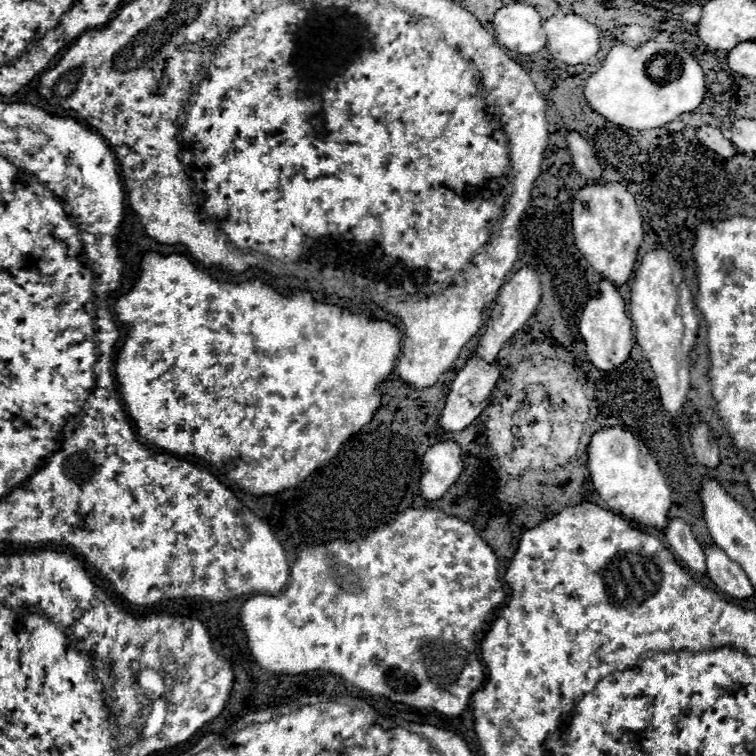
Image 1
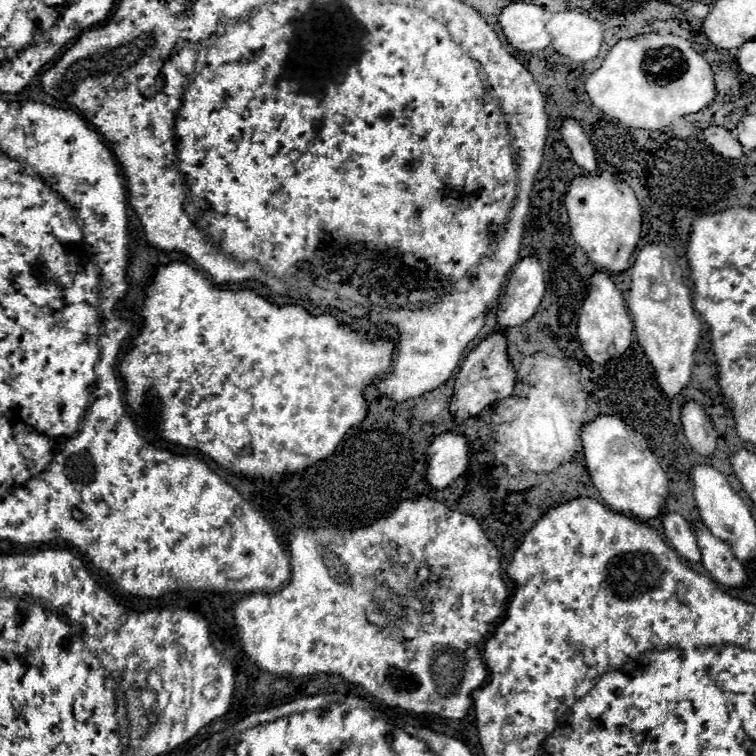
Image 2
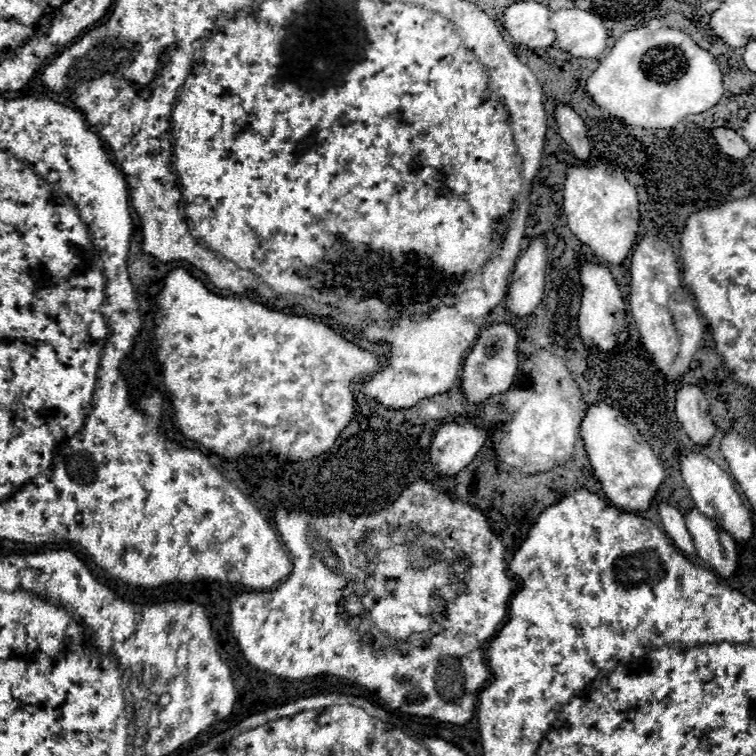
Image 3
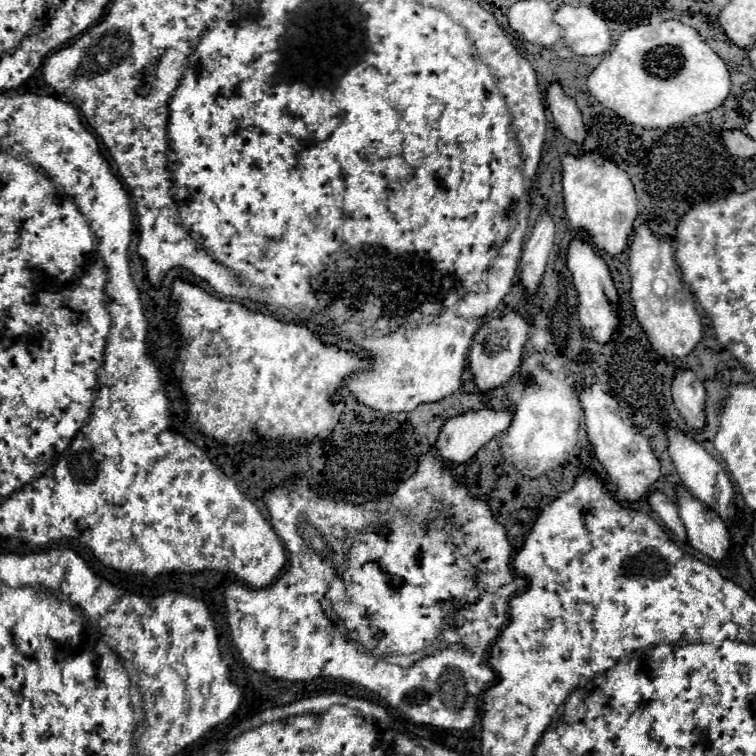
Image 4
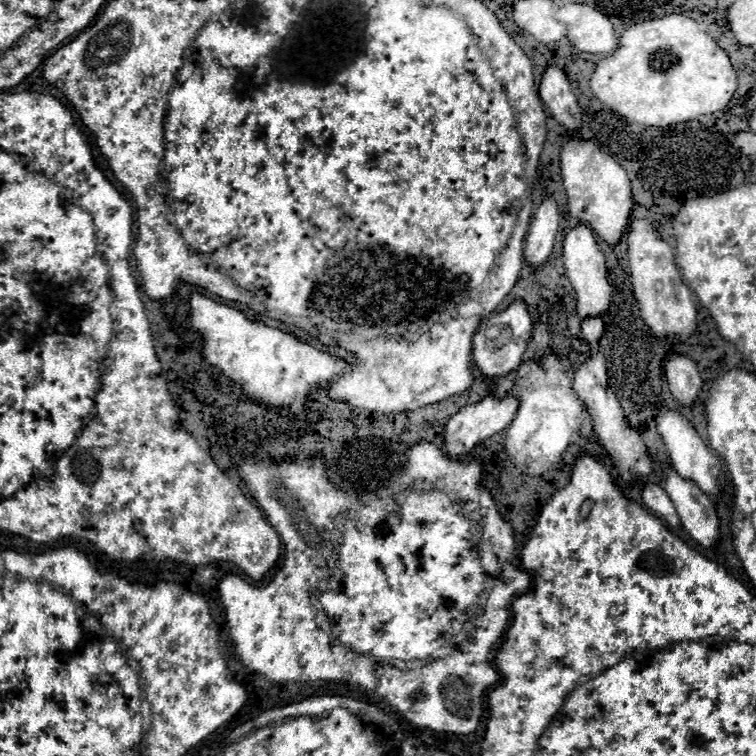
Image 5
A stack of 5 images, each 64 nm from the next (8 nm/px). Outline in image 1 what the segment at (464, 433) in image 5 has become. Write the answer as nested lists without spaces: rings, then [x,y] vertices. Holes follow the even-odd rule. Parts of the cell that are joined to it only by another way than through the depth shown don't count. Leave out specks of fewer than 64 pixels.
[[[438,442],[422,458],[422,476],[418,482],[420,496],[426,502],[440,500],[462,472],[460,446],[456,442]]]

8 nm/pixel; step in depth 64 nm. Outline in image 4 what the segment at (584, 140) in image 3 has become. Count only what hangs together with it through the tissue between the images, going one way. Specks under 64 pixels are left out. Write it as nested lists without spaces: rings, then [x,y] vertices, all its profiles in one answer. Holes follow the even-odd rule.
[[[556,82],[550,84],[546,98],[550,104],[550,112],[554,116],[554,122],[562,132],[562,136],[582,148],[586,140],[586,128],[576,102],[570,96],[566,96]]]

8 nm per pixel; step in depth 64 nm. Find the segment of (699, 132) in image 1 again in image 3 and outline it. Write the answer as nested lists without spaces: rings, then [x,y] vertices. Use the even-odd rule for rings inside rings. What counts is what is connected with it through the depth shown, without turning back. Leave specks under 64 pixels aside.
[[[712,128],[710,134],[714,136],[716,144],[720,146],[720,150],[732,158],[746,158],[750,154],[750,146],[748,142],[742,140],[740,134],[736,134],[734,130],[728,128]]]

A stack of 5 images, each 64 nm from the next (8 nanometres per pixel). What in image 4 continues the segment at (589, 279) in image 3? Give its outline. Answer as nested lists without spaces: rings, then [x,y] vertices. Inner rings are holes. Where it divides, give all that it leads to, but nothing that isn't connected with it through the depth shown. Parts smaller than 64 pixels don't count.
[[[578,238],[578,240],[570,242],[566,264],[568,264],[568,270],[572,272],[574,286],[578,290],[578,322],[580,322],[584,336],[598,344],[610,342],[610,338],[618,326],[618,310],[616,310],[618,290],[612,282],[606,262],[594,252],[592,244],[586,238]]]

